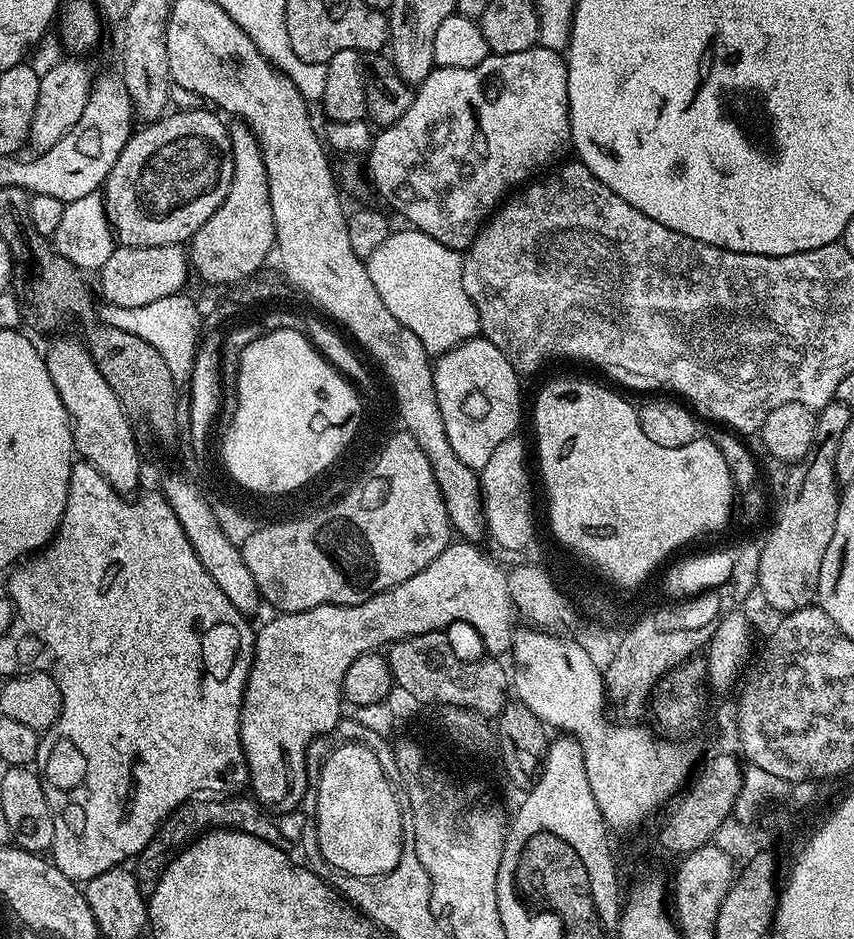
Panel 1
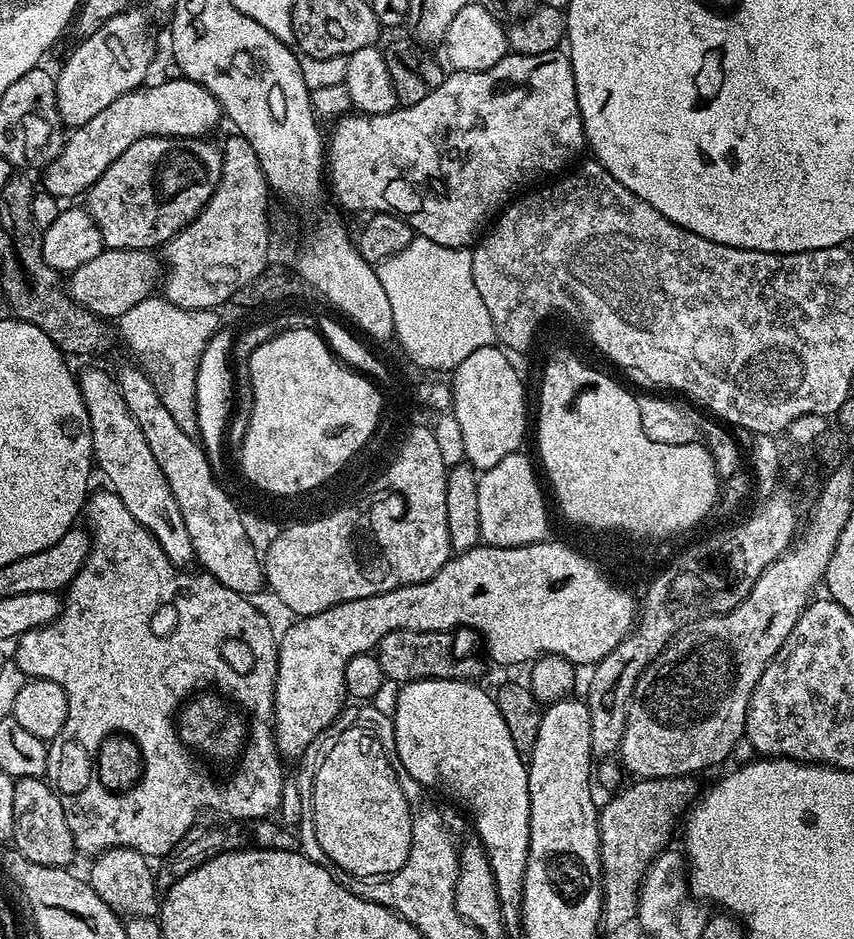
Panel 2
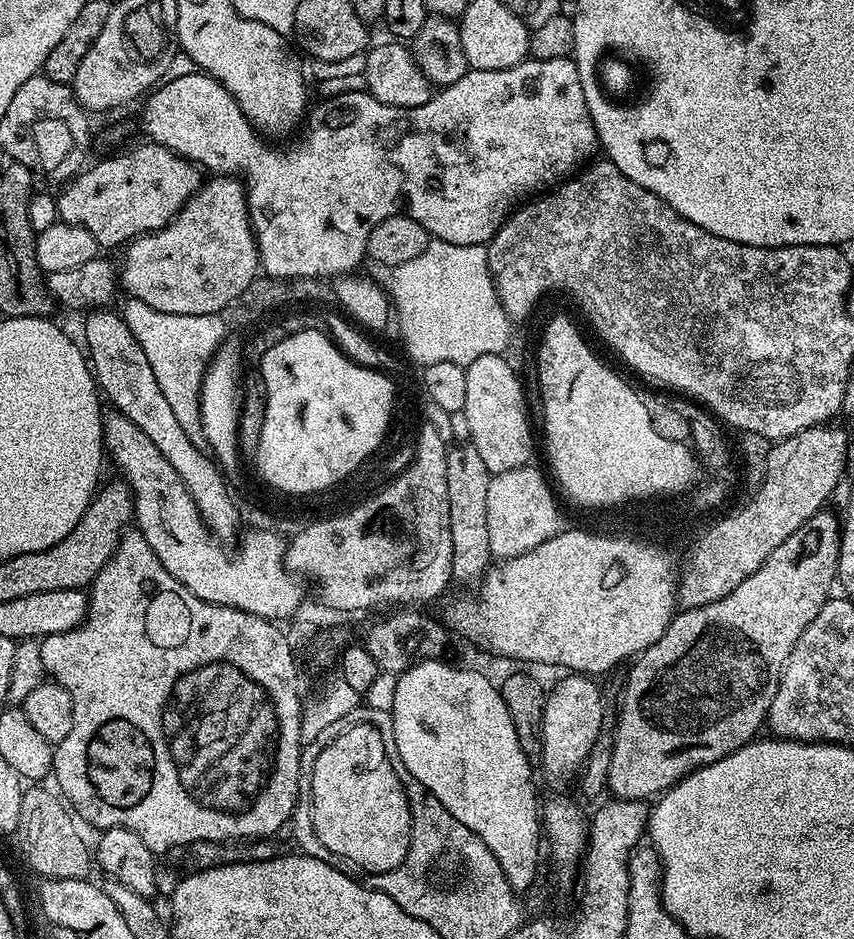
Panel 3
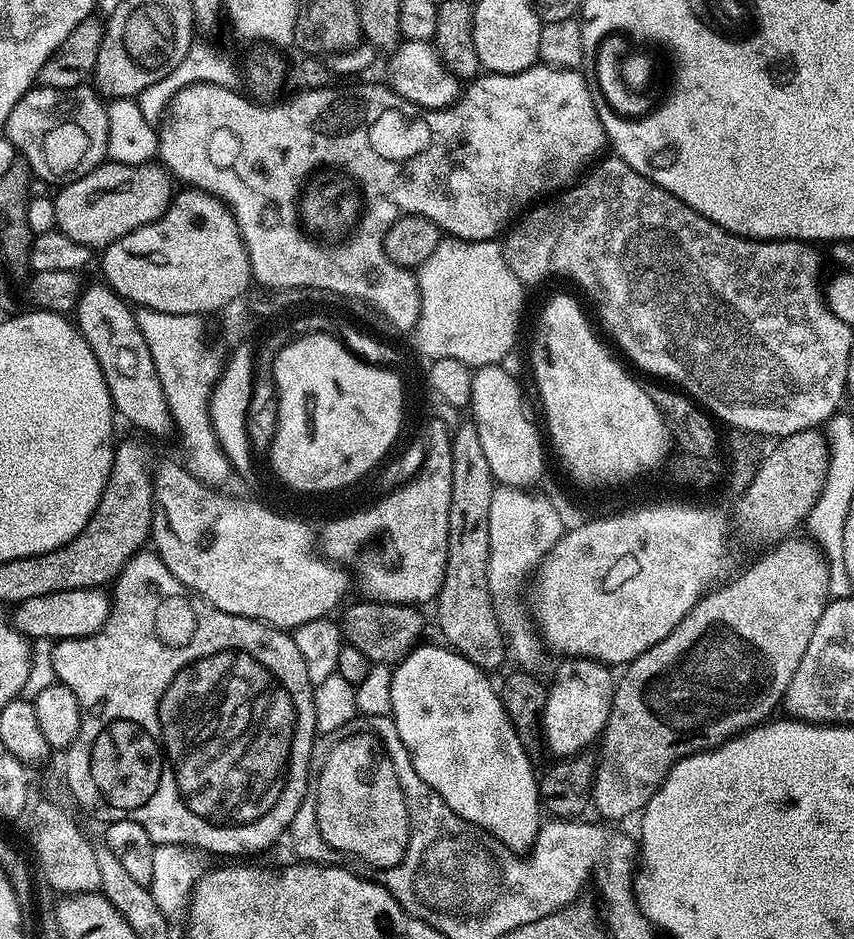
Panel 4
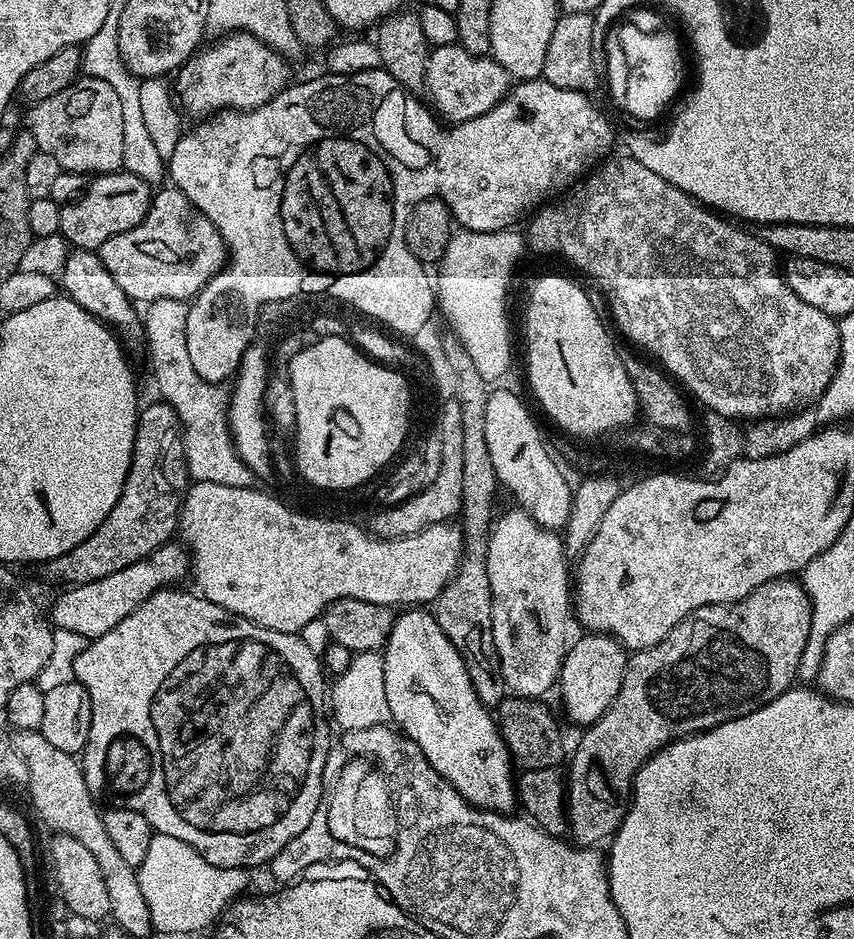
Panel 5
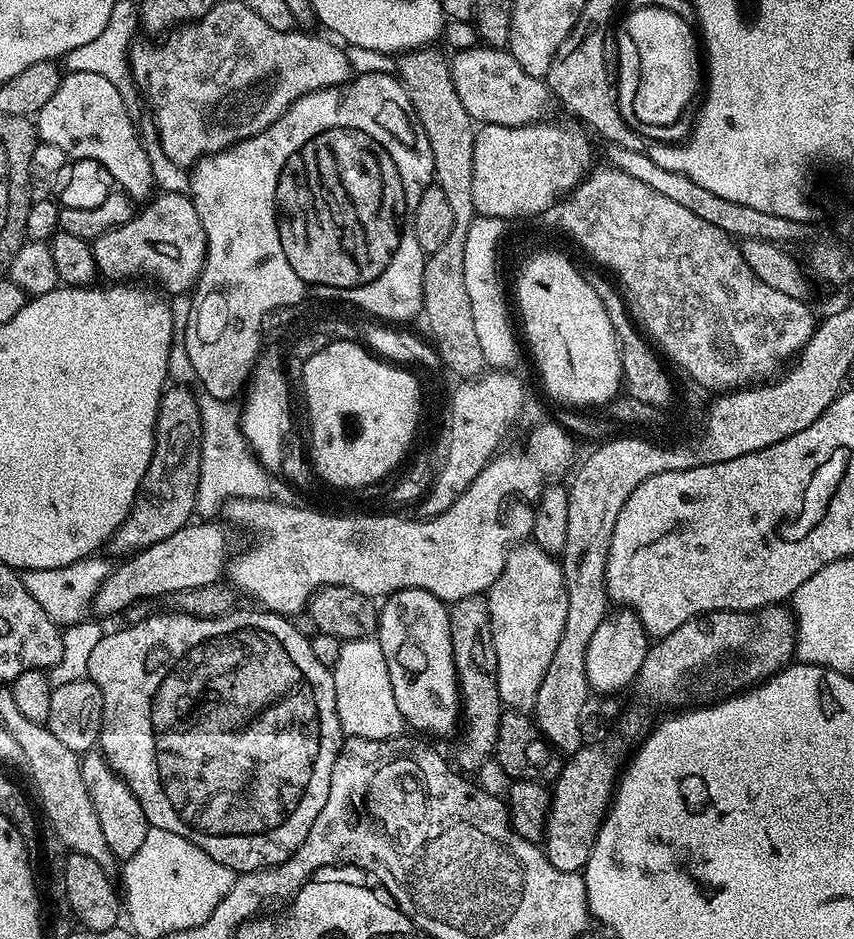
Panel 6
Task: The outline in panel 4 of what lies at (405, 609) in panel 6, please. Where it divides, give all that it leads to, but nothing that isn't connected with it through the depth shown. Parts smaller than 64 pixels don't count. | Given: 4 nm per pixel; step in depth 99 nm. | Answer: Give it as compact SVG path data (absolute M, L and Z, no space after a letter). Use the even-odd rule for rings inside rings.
M423 644L412 648L392 668L390 715L396 724L398 738L402 738L418 778L438 793L442 802L454 810L454 814L486 830L512 852L527 853L536 841L542 823L540 785L538 772L532 769L533 757L526 754L500 700L500 693L494 684L492 688L488 681L491 679L485 672L447 646Z

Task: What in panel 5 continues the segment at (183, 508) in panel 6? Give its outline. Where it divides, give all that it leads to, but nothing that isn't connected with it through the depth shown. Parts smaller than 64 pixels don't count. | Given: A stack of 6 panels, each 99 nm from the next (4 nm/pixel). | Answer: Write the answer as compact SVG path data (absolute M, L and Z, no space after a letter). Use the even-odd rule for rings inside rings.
M163 402L155 403L139 409L132 465L126 474L122 494L118 502L114 502L114 510L106 514L106 522L102 522L90 538L74 546L74 550L66 550L66 554L43 565L42 571L60 586L98 582L98 578L118 574L118 570L126 570L126 566L148 559L154 550L177 535L180 507L190 487L184 438L176 411Z

